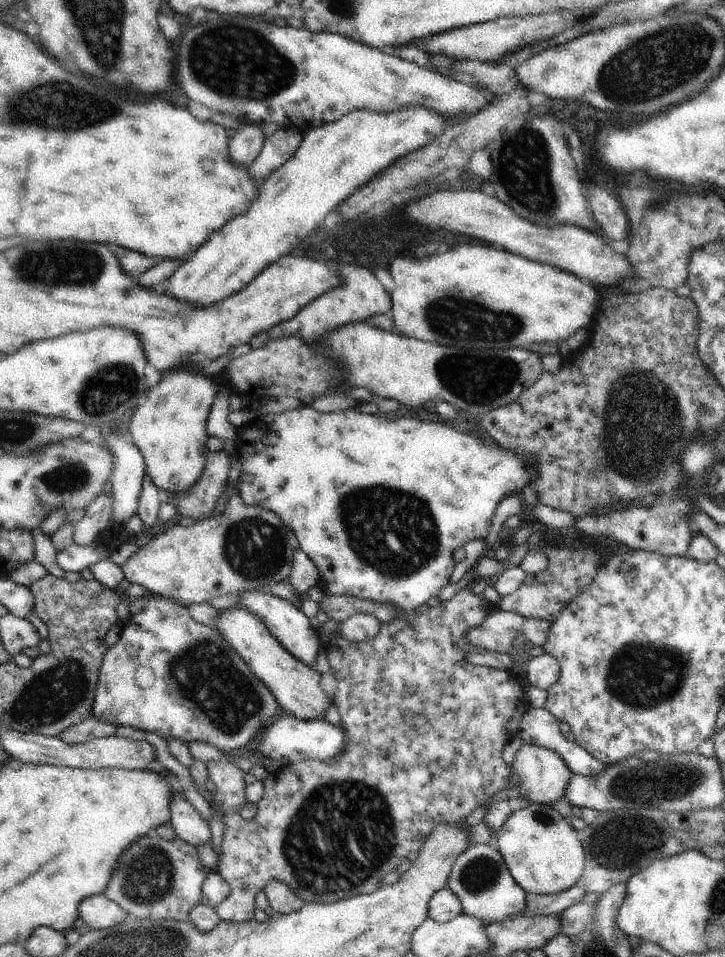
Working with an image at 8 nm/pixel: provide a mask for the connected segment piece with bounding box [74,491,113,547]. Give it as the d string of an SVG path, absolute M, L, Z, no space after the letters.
M109 491L96 498L84 517L74 524L74 543L84 547L98 540L108 527L112 508L113 497Z

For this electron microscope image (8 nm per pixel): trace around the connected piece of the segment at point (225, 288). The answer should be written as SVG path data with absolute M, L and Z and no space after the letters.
M416 106L402 108L394 114L352 110L334 124L310 130L292 160L260 186L260 198L254 206L244 216L230 220L220 232L214 232L212 238L198 248L194 258L170 276L164 290L166 296L188 302L194 308L208 308L236 294L268 264L290 254L326 214L352 196L356 188L364 186L394 160L430 144L452 124L436 112Z

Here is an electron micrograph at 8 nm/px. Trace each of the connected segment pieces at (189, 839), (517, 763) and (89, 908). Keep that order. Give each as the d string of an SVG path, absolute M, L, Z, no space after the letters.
M176 792L170 800L170 820L176 835L197 850L203 845L212 845L212 832L206 821L192 804Z
M524 743L517 752L514 762L510 764L515 783L504 791L499 791L493 800L509 800L521 797L530 803L544 803L545 805L552 805L565 796L566 788L570 783L573 773L565 764L565 761L557 751L538 747L536 744L532 745Z
M106 894L86 898L80 908L78 917L92 929L103 930L121 926L130 914L116 902L112 902Z

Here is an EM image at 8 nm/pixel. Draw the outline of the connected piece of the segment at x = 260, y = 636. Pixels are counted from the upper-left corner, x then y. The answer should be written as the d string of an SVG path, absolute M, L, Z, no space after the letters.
M234 606L228 610L221 610L215 619L214 628L270 690L281 707L282 714L304 721L324 719L326 710L334 704L320 687L321 675L287 652L286 648L268 631L258 615L253 614L248 608Z

